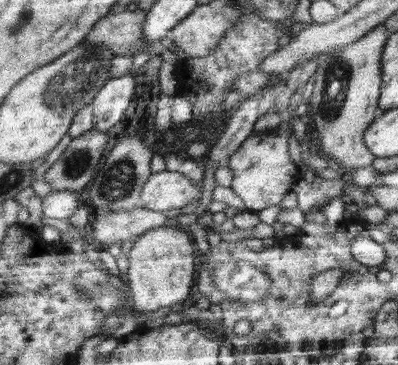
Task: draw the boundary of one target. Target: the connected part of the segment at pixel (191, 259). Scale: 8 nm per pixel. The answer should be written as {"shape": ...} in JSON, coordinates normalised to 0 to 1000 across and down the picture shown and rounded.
{"shape":[[[415,616],[342,652],[322,715],[327,734],[314,756],[322,808],[332,811],[339,833],[332,855],[349,860],[457,827],[485,781],[482,756],[492,748],[487,726],[500,721],[500,701],[490,668],[460,622]]]}

